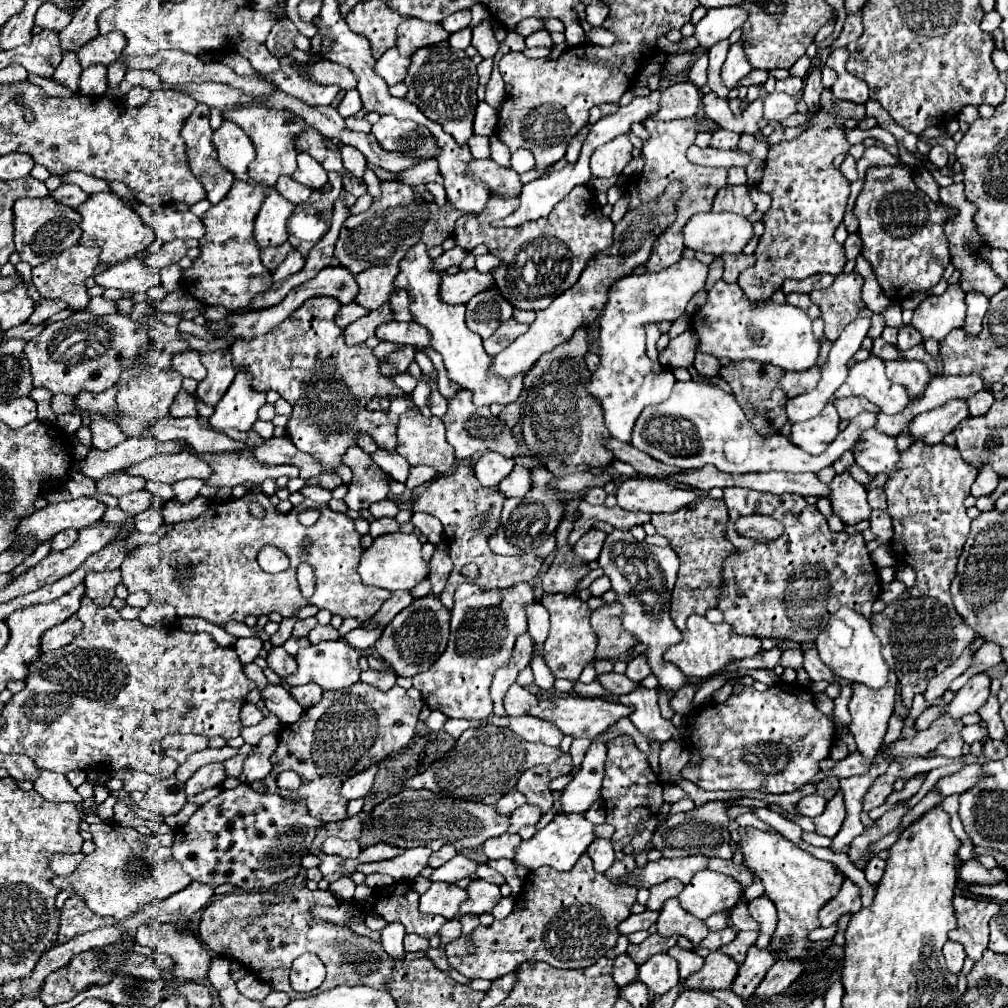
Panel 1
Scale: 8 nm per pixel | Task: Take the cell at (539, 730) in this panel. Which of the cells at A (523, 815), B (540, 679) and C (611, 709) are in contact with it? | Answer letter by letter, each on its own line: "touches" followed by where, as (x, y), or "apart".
A: apart
B: apart
C: touches (547, 721)

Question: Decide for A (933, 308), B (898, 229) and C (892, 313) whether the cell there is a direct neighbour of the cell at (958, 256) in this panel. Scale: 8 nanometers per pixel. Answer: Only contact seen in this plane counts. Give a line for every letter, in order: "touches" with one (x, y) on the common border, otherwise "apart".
A: touches (961, 288)
B: touches (943, 230)
C: apart

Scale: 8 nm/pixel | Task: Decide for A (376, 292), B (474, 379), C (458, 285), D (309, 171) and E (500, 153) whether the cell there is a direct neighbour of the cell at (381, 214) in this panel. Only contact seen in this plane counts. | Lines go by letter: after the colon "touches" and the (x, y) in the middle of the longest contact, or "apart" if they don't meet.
A: touches (376, 265)
B: touches (412, 245)
C: apart
D: apart
E: apart

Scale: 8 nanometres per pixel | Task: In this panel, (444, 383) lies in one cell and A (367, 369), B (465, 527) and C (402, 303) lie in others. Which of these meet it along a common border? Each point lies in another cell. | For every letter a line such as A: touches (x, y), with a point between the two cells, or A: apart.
A: apart
B: apart
C: apart

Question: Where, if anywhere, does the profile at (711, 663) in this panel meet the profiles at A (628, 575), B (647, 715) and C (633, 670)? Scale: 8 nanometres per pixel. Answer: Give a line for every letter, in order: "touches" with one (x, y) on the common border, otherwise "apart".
A: touches (670, 661)
B: apart
C: apart

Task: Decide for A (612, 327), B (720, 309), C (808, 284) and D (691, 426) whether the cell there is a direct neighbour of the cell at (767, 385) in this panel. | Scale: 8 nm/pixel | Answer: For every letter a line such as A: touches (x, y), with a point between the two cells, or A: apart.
A: apart
B: touches (760, 362)
C: apart
D: touches (756, 429)

